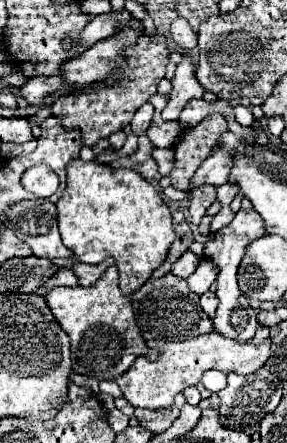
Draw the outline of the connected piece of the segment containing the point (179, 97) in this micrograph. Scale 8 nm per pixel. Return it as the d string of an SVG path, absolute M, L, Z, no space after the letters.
M183 54L181 62L177 64L171 84L173 90L169 94L169 102L161 112L163 120L179 120L183 106L193 98L203 98L205 94L203 86L199 86L199 80L195 78L195 62L189 54Z

